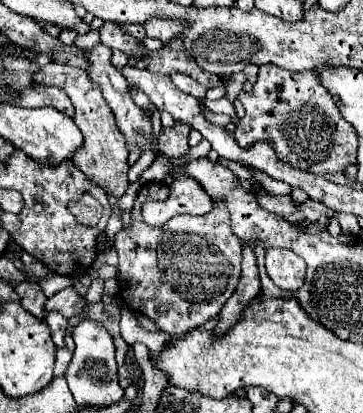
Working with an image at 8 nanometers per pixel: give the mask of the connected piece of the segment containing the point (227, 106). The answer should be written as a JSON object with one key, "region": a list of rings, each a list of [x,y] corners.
{"region":[[[224,96],[224,98],[220,98],[220,100],[216,100],[216,102],[206,100],[206,106],[208,106],[212,112],[216,112],[216,114],[228,114],[228,116],[236,116],[234,106],[232,106],[232,102],[230,102],[226,96]]]}

